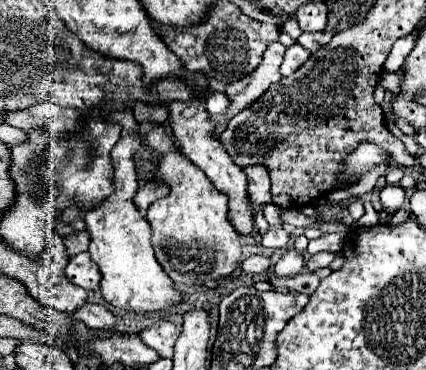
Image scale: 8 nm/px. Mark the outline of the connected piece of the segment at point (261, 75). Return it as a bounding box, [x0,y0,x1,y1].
[224,41,286,119]

